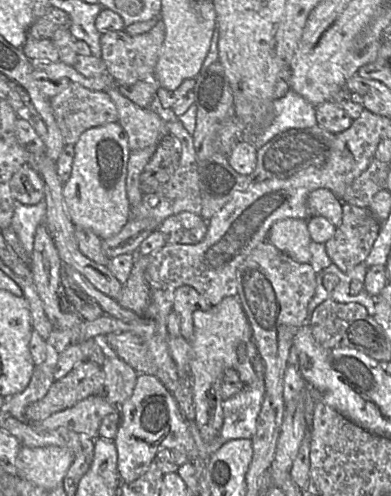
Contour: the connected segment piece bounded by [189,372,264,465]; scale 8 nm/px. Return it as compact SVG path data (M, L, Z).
M264 372L258 373L255 382L246 384L223 404L223 424L218 436L209 443L200 437L194 422L189 422L199 457L206 462L226 442L235 439L252 439L257 430L257 419L264 396Z

